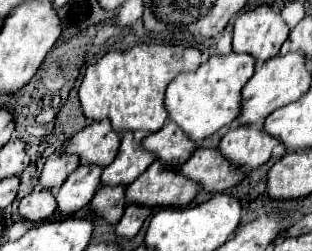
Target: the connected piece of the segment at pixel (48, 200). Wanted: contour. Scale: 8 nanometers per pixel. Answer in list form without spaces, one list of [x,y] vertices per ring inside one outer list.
[[[40,185],[34,187],[34,191],[20,201],[20,215],[32,223],[52,217],[54,211],[56,211],[56,199],[52,191],[42,189]]]

